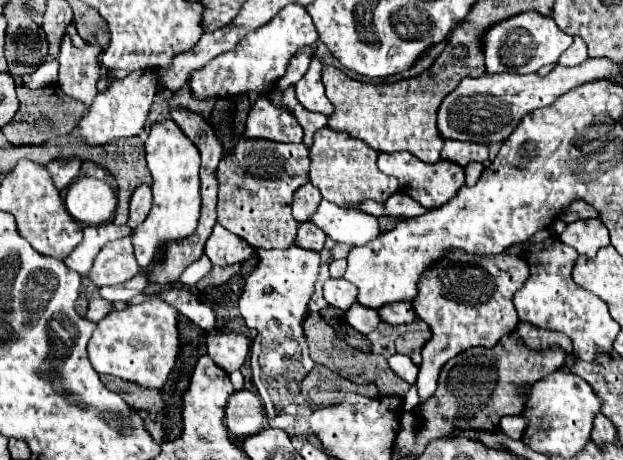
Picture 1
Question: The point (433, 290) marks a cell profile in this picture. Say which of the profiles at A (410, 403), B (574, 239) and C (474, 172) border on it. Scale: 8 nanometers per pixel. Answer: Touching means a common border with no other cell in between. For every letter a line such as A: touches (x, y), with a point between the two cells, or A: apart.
A: touches (418, 393)
B: apart
C: apart

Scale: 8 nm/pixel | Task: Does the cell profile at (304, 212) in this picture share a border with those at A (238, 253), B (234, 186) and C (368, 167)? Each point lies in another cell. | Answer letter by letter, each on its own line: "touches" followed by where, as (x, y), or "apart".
A: apart
B: touches (292, 201)
C: touches (317, 189)

